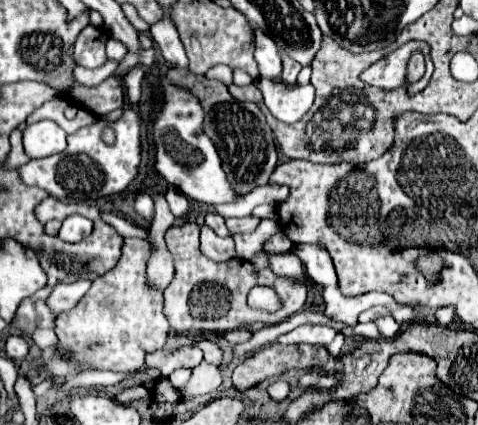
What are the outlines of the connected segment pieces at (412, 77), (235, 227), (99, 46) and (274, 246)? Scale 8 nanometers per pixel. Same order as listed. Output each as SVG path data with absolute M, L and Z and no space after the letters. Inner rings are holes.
M416 51L416 53L410 57L410 61L408 61L408 69L406 69L406 83L404 83L402 87L390 89L390 91L396 91L396 93L398 93L398 91L406 91L408 83L418 81L422 75L424 75L424 57L422 57L422 53L420 53L420 51Z
M248 215L242 219L226 219L226 227L230 229L230 233L250 233L256 229L258 223L260 219L256 219L254 215Z
M88 25L80 31L74 45L74 59L82 67L100 67L108 57L104 53L104 45L108 41L108 33L102 29Z
M272 237L266 245L270 251L276 251L276 253L284 253L284 251L290 251L292 249L292 243L288 243L286 237Z

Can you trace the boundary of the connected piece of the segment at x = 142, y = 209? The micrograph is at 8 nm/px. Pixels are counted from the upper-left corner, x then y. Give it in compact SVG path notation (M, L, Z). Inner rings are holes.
M140 191L140 193L136 193L136 211L140 213L140 217L144 217L146 221L150 221L152 219L152 211L154 211L154 207L152 207L152 199L150 199L150 195L146 193L146 191Z

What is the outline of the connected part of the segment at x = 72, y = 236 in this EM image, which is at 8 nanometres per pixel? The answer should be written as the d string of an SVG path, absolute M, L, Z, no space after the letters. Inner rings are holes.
M70 215L62 221L58 237L62 241L68 241L68 243L78 243L84 237L88 237L90 231L92 231L92 221L90 219L82 217L82 215Z

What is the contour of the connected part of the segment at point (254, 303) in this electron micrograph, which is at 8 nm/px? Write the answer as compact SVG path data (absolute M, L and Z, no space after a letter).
M272 287L250 289L247 300L252 309L260 309L260 311L268 311L268 313L276 313L282 309L282 299L278 297L278 293Z

